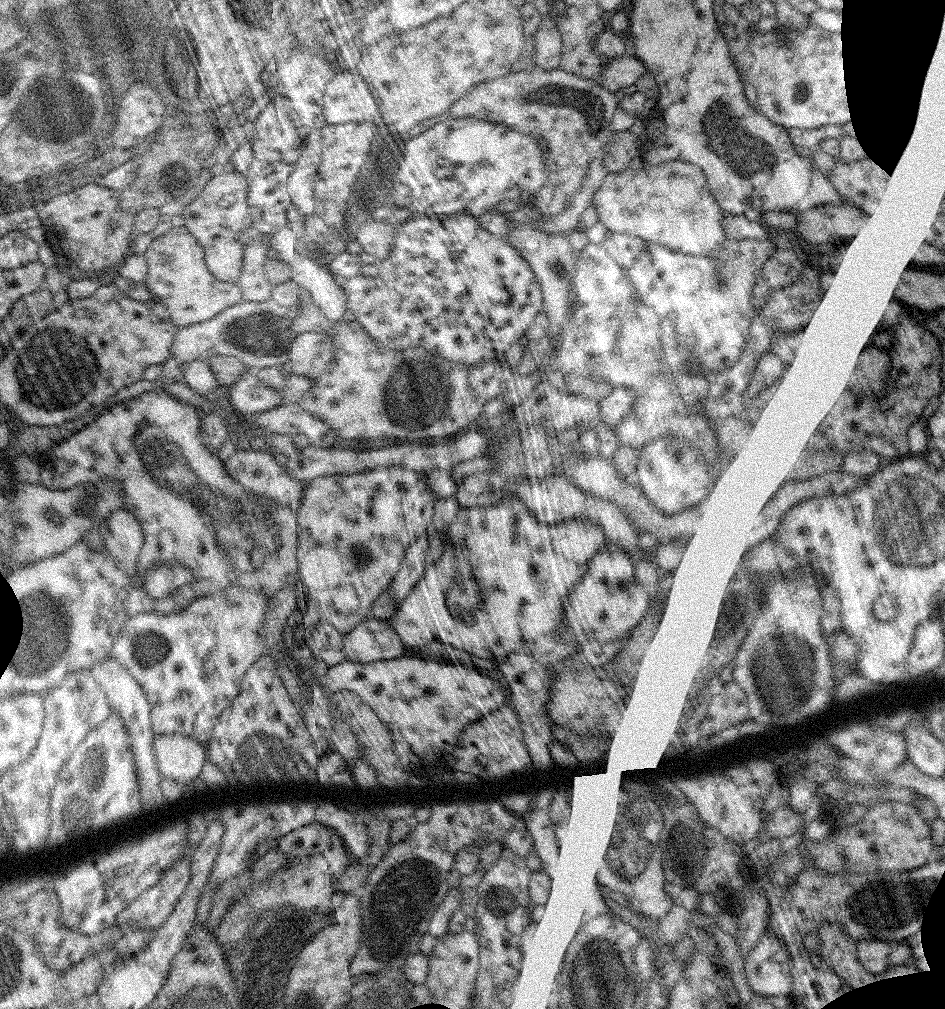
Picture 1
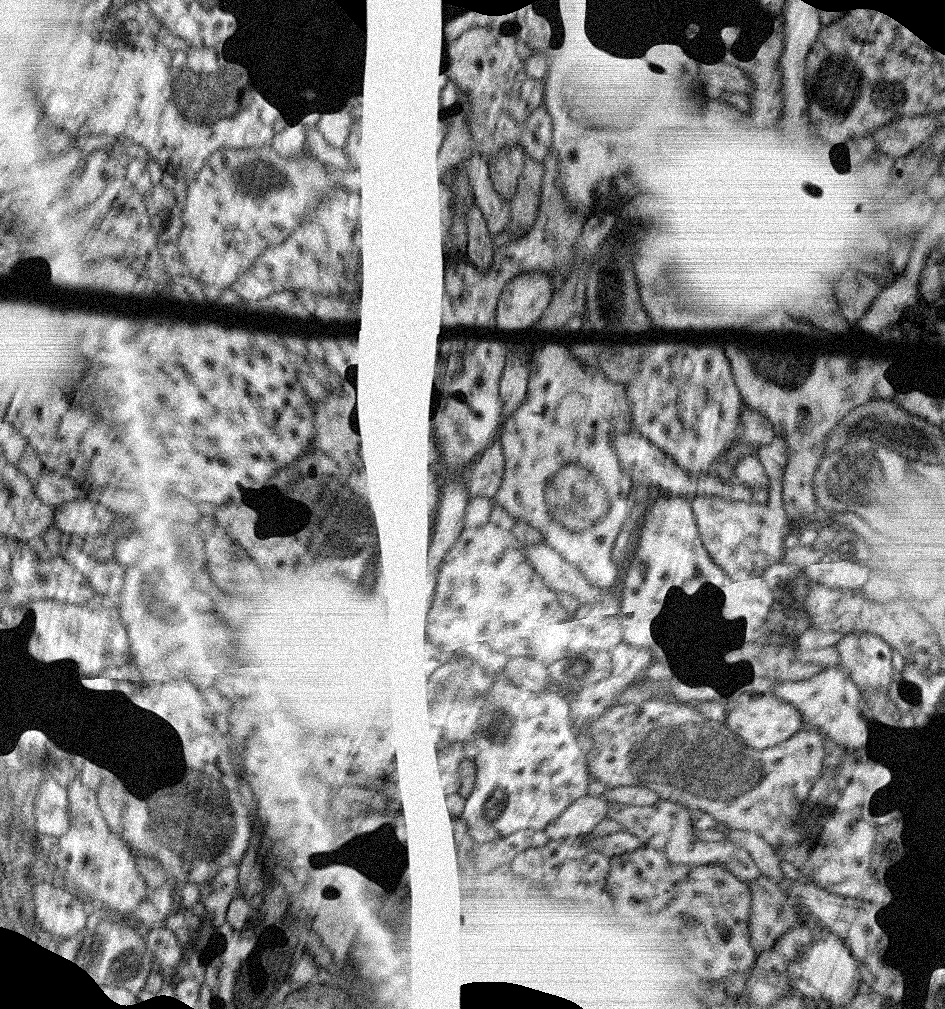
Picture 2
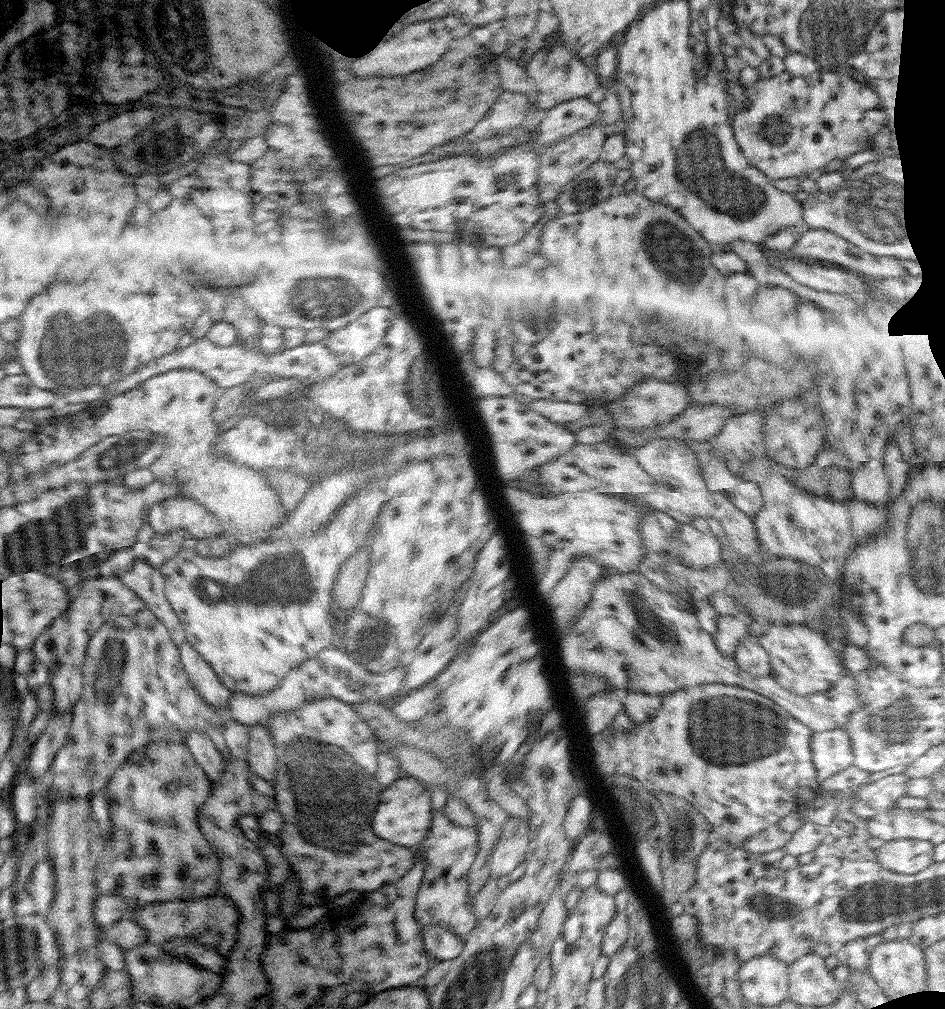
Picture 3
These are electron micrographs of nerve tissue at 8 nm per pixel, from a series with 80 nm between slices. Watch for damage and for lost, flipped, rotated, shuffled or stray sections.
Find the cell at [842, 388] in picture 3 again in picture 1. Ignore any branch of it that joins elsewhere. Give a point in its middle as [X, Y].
[915, 363]

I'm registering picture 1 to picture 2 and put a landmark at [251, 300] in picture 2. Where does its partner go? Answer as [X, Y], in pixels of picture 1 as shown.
[603, 248]

